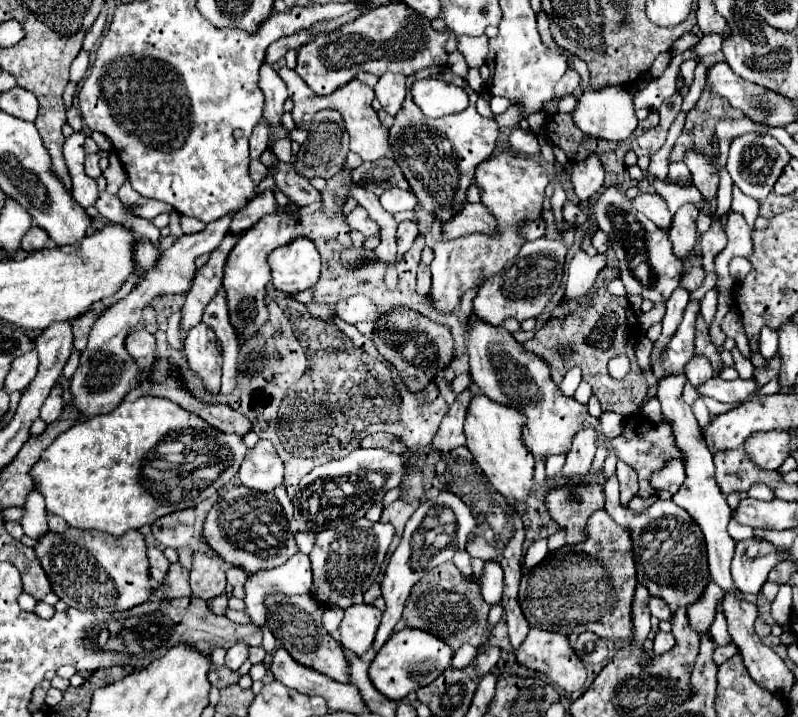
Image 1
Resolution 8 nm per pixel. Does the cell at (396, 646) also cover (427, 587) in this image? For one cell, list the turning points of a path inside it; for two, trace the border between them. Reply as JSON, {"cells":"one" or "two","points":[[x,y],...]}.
{"cells":"two","points":[[406,627],[419,628],[420,630],[431,632],[438,636],[439,639],[445,640],[446,644],[449,644],[453,651],[455,651]]}

